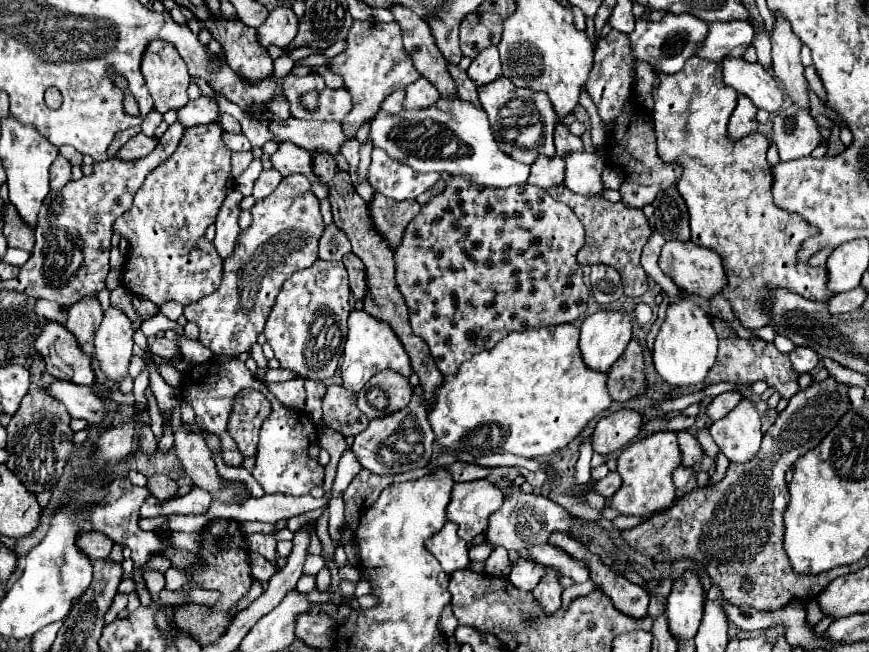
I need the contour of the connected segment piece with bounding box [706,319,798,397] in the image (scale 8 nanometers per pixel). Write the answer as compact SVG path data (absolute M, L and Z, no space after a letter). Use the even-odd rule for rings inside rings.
M714 319L714 329L718 333L718 359L714 367L708 371L706 385L720 383L720 381L744 381L756 383L760 379L768 381L782 397L794 397L798 393L798 371L792 367L786 353L780 353L774 343L766 343L760 339L740 339L724 321Z

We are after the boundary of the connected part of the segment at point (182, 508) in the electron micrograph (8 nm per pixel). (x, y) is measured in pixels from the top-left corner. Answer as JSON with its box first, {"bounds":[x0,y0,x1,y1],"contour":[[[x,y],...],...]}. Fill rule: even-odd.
{"bounds":[140,489,210,517],"contour":[[[192,489],[188,495],[184,497],[176,497],[170,501],[162,501],[160,505],[150,505],[150,503],[142,503],[140,507],[140,517],[168,517],[174,513],[182,513],[182,515],[198,515],[198,513],[206,513],[210,507],[210,493],[206,489]]]}

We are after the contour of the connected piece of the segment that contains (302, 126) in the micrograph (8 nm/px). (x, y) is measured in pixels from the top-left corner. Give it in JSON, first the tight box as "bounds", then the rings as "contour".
{"bounds":[272,119,350,155],"contour":[[[288,119],[282,127],[272,127],[274,135],[284,141],[290,139],[296,145],[304,147],[310,153],[330,153],[336,155],[340,153],[340,147],[350,139],[342,123],[318,123],[318,121],[300,121],[300,119]]]}

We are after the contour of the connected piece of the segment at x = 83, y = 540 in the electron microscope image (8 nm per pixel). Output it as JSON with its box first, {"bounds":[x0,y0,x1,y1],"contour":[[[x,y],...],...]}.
{"bounds":[78,531,114,561],"contour":[[[88,531],[88,533],[82,533],[82,537],[78,539],[78,547],[84,549],[84,553],[96,561],[96,559],[106,559],[112,551],[112,545],[114,541],[108,539],[106,535],[98,533],[98,531]]]}

